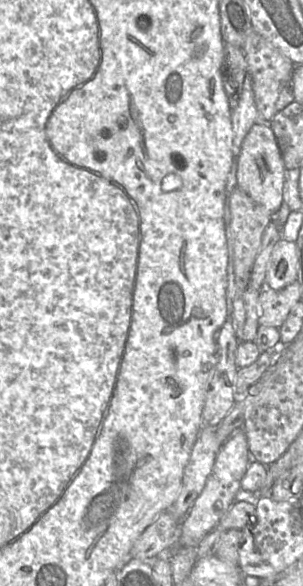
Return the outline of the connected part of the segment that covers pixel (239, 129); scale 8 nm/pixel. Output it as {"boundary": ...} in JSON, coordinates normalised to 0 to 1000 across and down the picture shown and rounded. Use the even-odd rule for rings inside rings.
{"boundary":[[[815,123],[789,167],[785,179],[762,191],[769,237],[769,276],[749,305],[739,346],[739,389],[752,425],[749,452],[749,524],[762,539],[769,531],[769,512],[779,500],[776,464],[772,464],[772,408],[762,392],[759,336],[782,319],[782,287],[795,259],[799,242],[838,212],[855,205],[855,191],[845,184],[832,135]]]}

